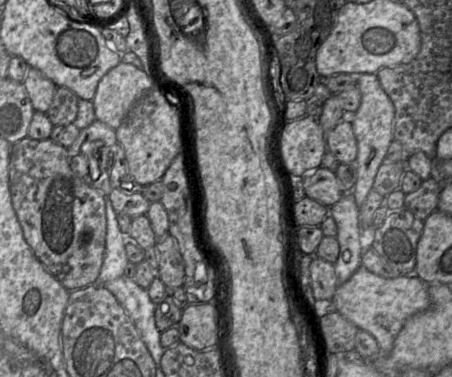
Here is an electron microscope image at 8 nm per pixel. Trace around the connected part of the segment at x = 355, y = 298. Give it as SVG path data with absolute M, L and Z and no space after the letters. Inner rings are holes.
M360 266L346 282L336 288L331 302L334 310L376 339L383 355L391 352L405 321L430 306L430 297L428 284L413 273L384 278Z

